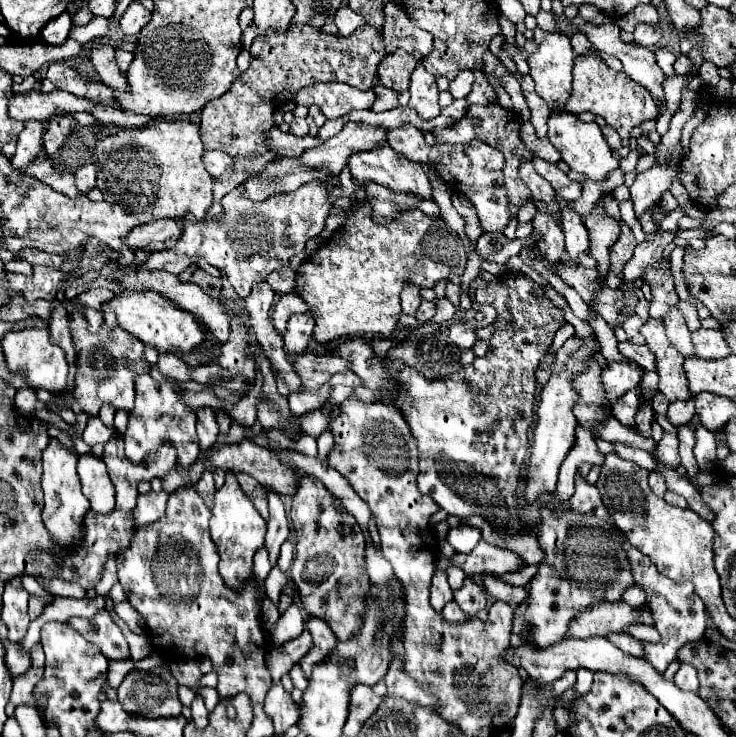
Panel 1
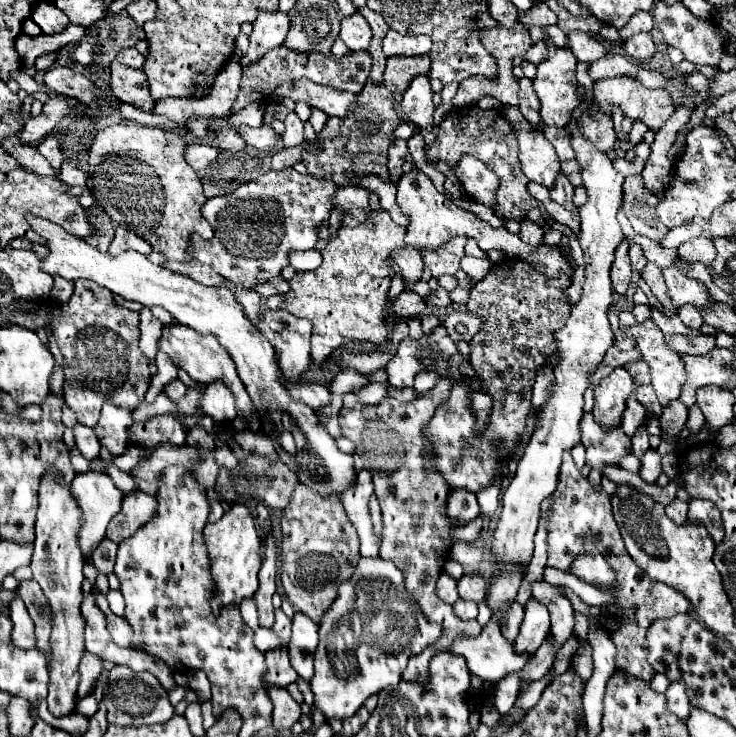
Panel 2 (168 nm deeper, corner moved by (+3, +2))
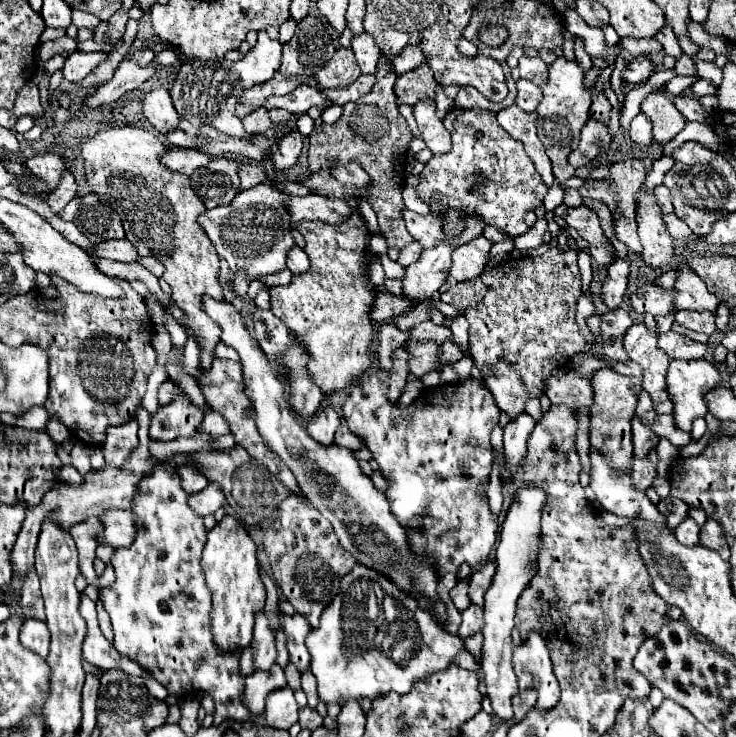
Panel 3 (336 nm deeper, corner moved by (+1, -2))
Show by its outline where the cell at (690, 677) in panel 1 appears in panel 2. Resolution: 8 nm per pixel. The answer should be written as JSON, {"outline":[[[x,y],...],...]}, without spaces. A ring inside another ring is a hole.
{"outline":[[[672,681],[666,695],[666,703],[668,703],[668,711],[672,711],[672,715],[676,715],[680,721],[688,719],[688,711],[690,711],[690,703],[686,697],[686,685],[682,681]]]}

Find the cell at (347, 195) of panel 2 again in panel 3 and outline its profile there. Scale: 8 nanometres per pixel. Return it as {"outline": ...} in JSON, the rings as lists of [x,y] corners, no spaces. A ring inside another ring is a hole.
{"outline":[[[306,195],[306,197],[292,197],[290,203],[286,203],[290,207],[290,215],[292,221],[324,221],[324,223],[332,223],[332,225],[340,225],[344,221],[350,219],[352,215],[352,207],[342,201],[342,199],[330,199],[330,197],[322,197],[322,195]]]}

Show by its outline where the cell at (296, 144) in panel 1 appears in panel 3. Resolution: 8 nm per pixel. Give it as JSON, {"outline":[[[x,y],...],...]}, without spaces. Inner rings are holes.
{"outline":[[[258,31],[258,41],[256,45],[240,59],[240,61],[204,61],[204,81],[200,75],[200,105],[198,105],[198,115],[202,123],[214,125],[218,131],[238,137],[238,139],[248,139],[248,133],[244,131],[240,119],[234,115],[234,97],[240,97],[246,87],[252,87],[256,83],[272,79],[274,71],[280,67],[282,59],[282,43],[278,39],[270,39],[266,31]]]}

